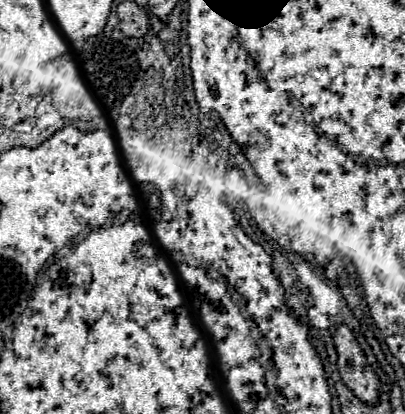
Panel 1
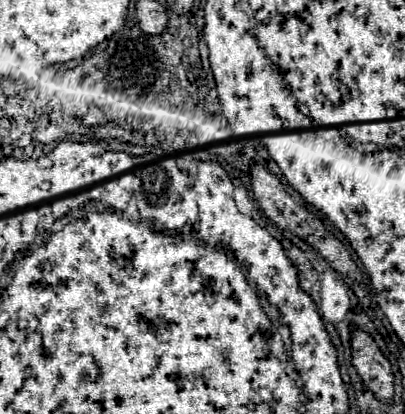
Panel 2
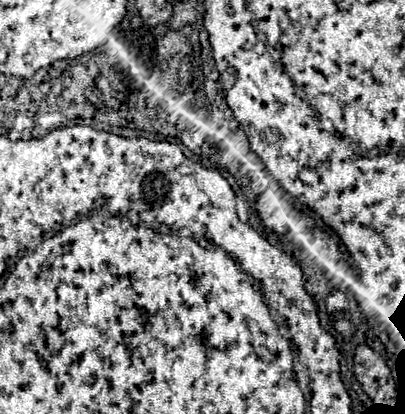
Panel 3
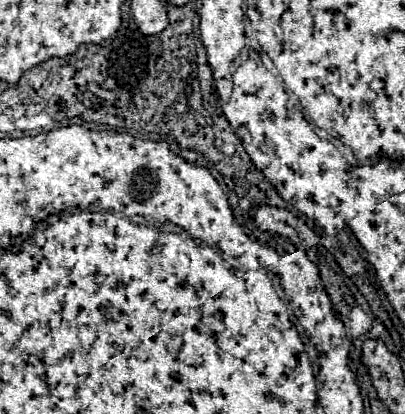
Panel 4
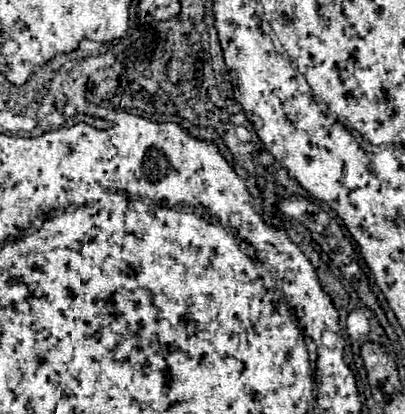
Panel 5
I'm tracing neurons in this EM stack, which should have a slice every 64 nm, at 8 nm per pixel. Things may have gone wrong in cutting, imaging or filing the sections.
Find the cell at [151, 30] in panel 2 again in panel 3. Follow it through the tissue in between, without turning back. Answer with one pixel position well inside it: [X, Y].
[154, 8]

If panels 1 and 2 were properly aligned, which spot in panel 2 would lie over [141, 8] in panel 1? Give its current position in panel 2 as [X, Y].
[158, 7]

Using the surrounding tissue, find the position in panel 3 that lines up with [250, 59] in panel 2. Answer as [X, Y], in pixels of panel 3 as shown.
[249, 46]

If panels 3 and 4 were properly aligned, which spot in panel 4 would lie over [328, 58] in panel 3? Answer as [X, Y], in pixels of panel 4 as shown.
[323, 68]

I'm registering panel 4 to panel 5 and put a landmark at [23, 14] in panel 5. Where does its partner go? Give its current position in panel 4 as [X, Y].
[16, 13]

